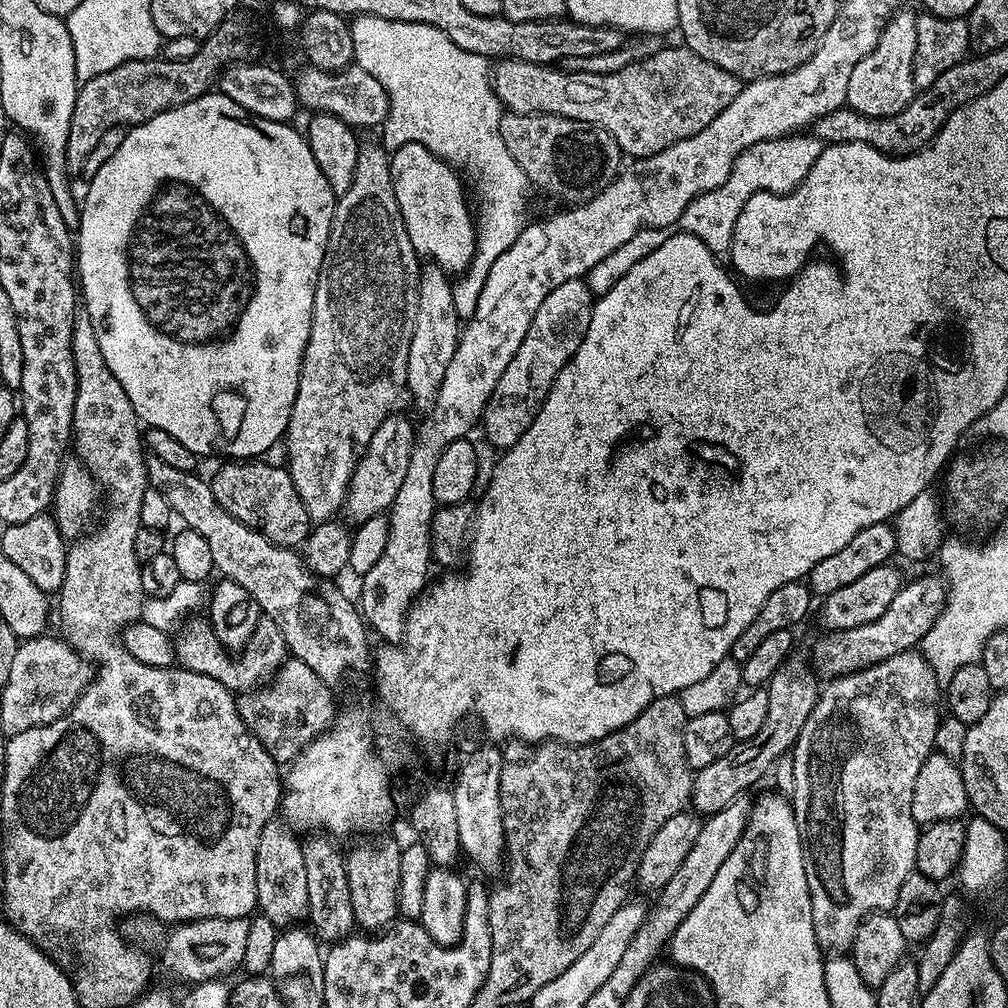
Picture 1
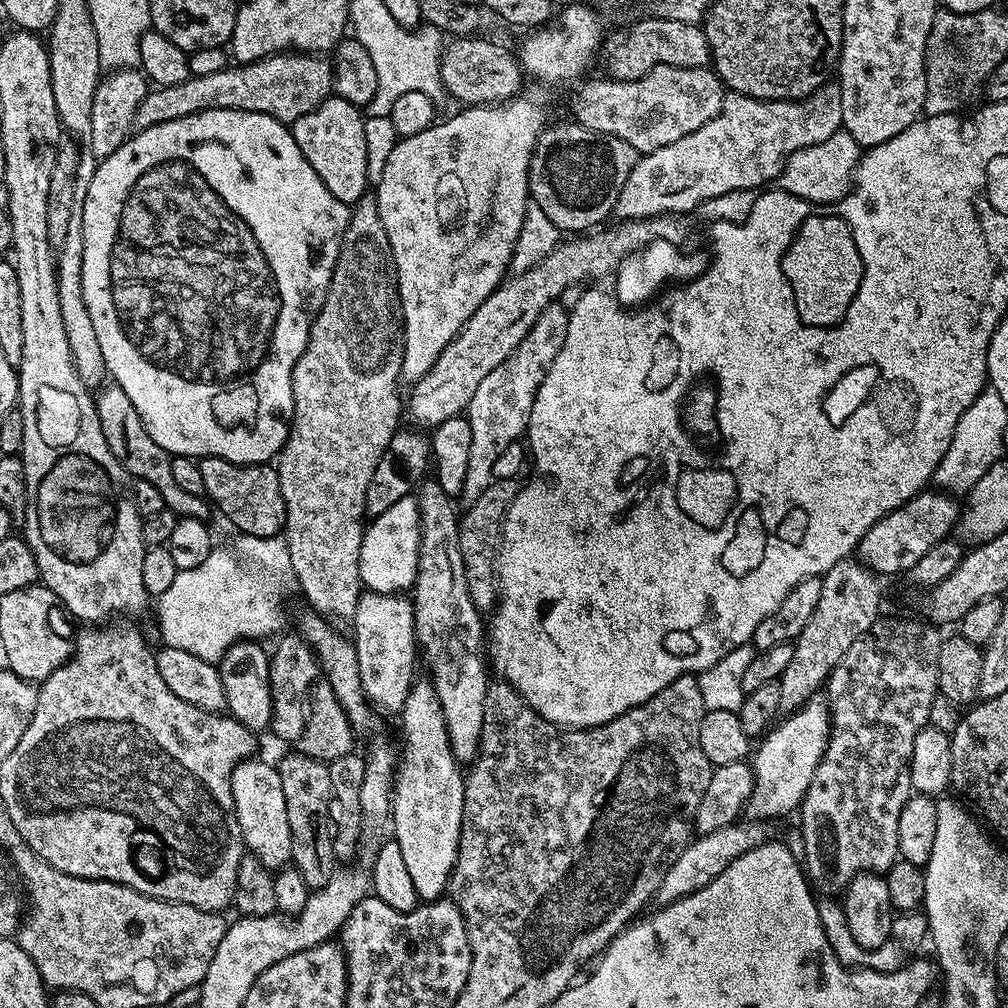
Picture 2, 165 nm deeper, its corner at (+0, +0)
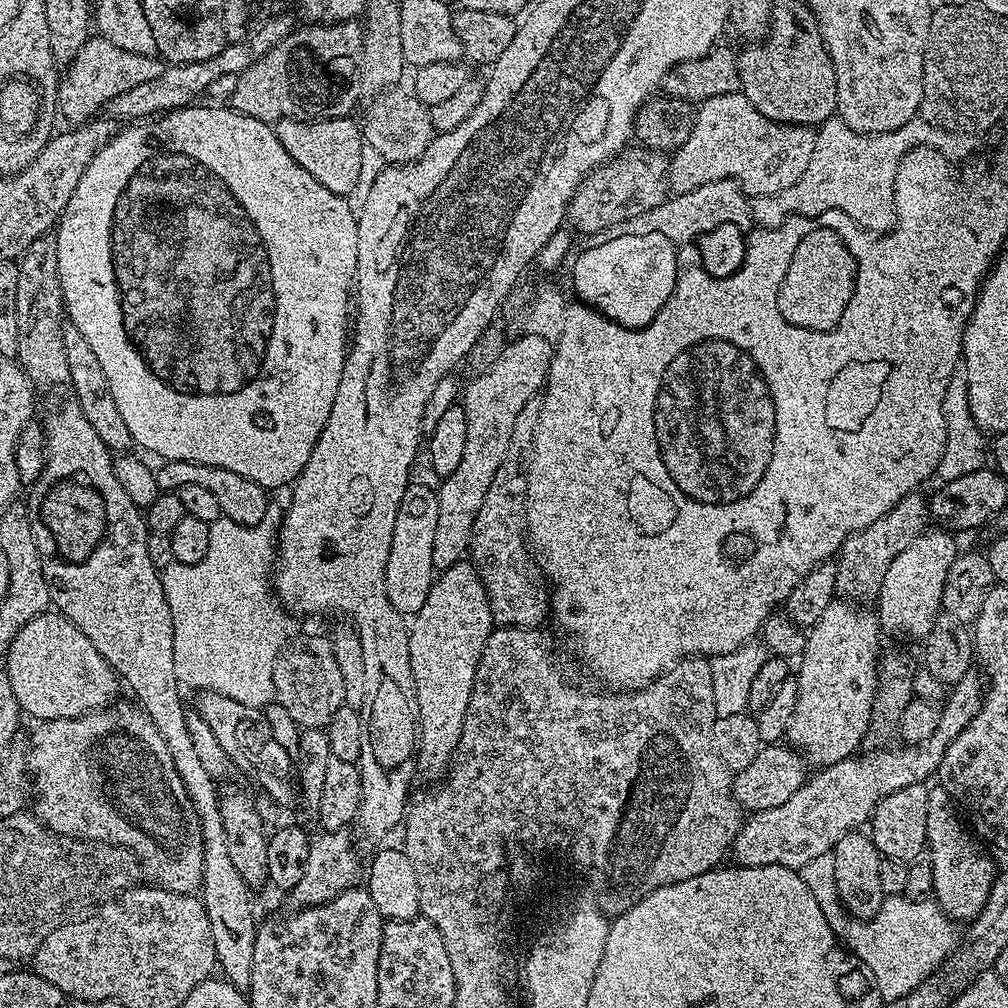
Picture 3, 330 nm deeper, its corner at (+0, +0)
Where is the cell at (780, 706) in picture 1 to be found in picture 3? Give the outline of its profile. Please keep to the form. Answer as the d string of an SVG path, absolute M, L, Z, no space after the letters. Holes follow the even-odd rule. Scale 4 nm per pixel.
M919 491L911 492L889 512L882 514L878 522L870 522L870 526L846 538L846 542L835 557L838 566L836 590L843 599L849 602L872 602L879 597L882 578L886 578L890 562L894 562L894 558L898 558L898 554L902 554L902 550L906 550L906 546L910 546L910 542L914 542L914 538L918 538L929 523L927 520L930 520L930 504L920 495Z

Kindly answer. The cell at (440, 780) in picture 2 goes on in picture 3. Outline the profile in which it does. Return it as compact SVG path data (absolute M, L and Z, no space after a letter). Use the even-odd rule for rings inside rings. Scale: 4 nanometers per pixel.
M467 559L459 560L454 566L443 569L443 571L433 579L432 585L430 586L430 594L426 594L426 602L422 602L422 610L416 612L408 629L408 637L410 638L410 670L414 674L414 690L418 694L418 710L420 711L418 764L421 769L429 768L432 772L443 773L445 769L447 769L452 755L456 753L458 738L462 738L462 722L466 722L466 710L470 706L470 694L474 686L474 674L478 670L478 662L482 658L484 647L488 641L488 635L491 634L493 627L492 611L490 610L490 602L488 601L488 591L480 577L480 571L476 569L475 564L469 562Z

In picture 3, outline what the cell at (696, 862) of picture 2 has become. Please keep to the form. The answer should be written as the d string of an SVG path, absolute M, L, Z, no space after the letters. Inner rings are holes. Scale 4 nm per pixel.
M970 671L951 685L939 705L938 726L926 742L884 748L881 752L868 752L865 756L857 754L842 762L825 764L813 776L811 773L802 787L782 802L782 806L751 813L741 823L740 832L730 849L731 855L736 855L735 863L741 868L781 864L783 868L799 870L814 858L831 852L848 831L867 825L882 798L894 794L894 790L902 790L902 786L931 781L931 776L933 779L940 771L940 763L946 758L950 742L970 726L974 714L980 709L985 689L981 677L979 680L976 675L975 671Z

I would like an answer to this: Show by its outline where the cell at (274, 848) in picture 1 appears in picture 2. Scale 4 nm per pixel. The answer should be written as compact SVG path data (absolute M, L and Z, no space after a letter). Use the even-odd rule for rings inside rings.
M249 758L241 760L232 775L232 793L234 794L234 810L238 818L240 833L244 839L245 849L256 856L262 866L271 870L283 870L289 867L292 858L290 846L290 821L286 819L286 794L282 794L282 778L279 767L267 764L264 760Z

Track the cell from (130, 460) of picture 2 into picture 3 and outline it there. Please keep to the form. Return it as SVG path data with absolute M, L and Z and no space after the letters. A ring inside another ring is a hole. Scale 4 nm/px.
M71 326L64 330L64 349L66 350L66 366L68 367L68 384L74 395L74 403L86 414L86 422L94 426L98 438L109 450L116 454L124 454L133 447L130 430L126 430L126 422L122 422L122 414L114 403L114 394L110 394L110 382L106 382L106 374L102 374L102 365L94 350L90 350L90 342L82 334L82 330Z

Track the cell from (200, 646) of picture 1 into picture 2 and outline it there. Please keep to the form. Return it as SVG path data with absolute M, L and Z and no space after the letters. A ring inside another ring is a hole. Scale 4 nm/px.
M299 634L283 636L281 635L275 641L275 643L277 642L276 653L273 651L268 661L270 666L270 690L272 691L270 732L271 735L276 735L280 740L295 742L306 730L312 686L321 675L320 661L316 659L315 652Z

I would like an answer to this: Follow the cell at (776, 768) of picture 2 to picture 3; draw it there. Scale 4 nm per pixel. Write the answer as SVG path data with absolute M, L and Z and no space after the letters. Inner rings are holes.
M837 598L830 606L826 606L822 618L818 618L818 622L807 629L804 650L798 660L800 673L795 677L798 682L798 706L794 710L786 740L811 763L813 760L816 766L842 762L857 755L859 748L856 747L864 735L869 735L872 727L872 703L876 700L878 661L882 656L880 640L882 641L882 633L875 611L843 598Z

